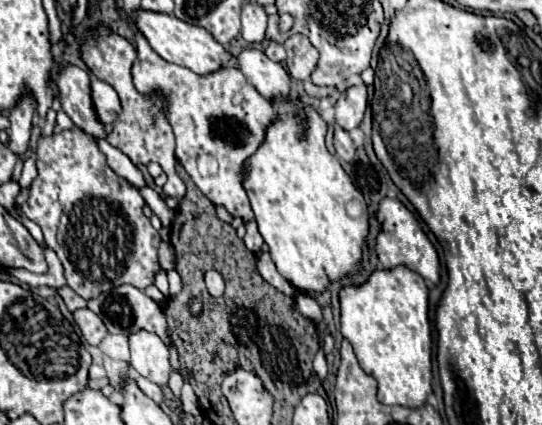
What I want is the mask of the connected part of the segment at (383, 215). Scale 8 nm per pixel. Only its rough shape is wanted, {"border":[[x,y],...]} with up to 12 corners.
{"border":[[397,200],[379,202],[377,256],[439,282],[437,250]]}

